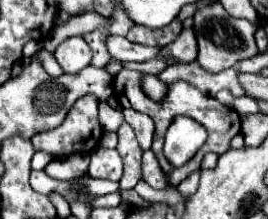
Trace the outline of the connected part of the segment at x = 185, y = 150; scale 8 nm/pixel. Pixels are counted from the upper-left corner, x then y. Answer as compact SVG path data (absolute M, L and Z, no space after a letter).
M177 117L165 135L165 157L174 167L185 164L207 141L207 129L189 117Z

